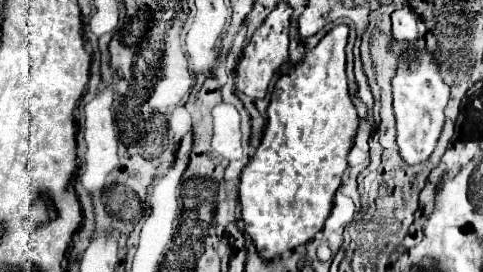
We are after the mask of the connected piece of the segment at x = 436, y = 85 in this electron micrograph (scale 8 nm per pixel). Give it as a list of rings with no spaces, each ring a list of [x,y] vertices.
[[[419,54],[415,60],[399,60],[393,78],[393,112],[397,120],[397,146],[405,164],[423,164],[435,150],[443,128],[443,110],[449,100],[449,86],[441,80],[437,62],[431,54]]]

